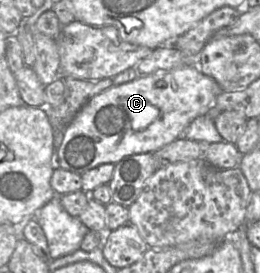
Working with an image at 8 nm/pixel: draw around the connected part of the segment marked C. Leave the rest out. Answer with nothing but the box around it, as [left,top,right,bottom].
[58,64,221,175]

